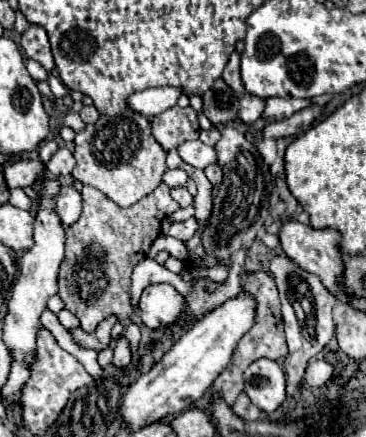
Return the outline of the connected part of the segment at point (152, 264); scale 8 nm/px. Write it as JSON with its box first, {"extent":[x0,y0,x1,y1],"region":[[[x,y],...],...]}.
{"extent":[131,258,191,310],"region":[[[145,258],[141,260],[135,270],[133,270],[133,280],[131,280],[131,304],[133,308],[137,310],[137,304],[139,304],[139,296],[143,292],[143,288],[147,288],[149,284],[157,284],[157,282],[165,282],[165,284],[171,284],[179,294],[187,294],[191,284],[185,282],[179,274],[173,274],[169,272],[165,266],[157,264],[155,260],[151,258]]]}

